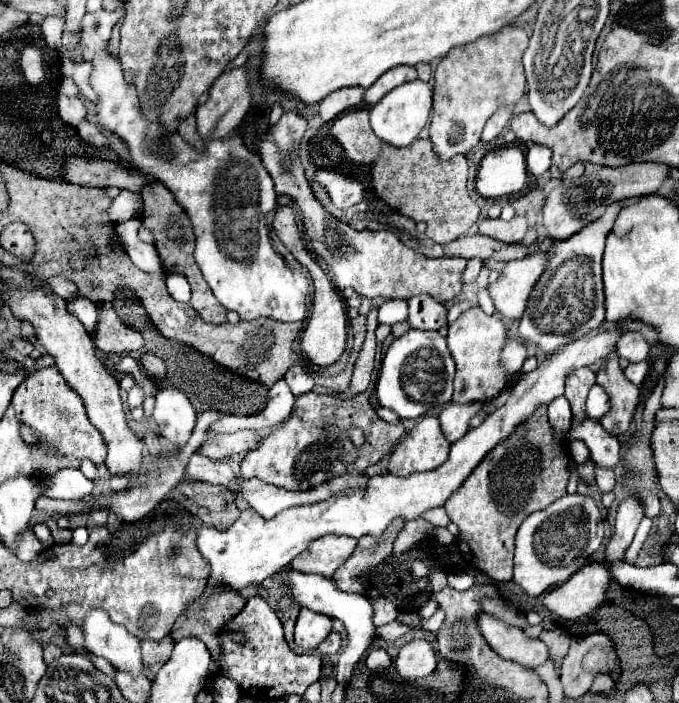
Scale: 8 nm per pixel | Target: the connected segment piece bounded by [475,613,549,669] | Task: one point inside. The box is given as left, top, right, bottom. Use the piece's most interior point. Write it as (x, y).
(508, 641)

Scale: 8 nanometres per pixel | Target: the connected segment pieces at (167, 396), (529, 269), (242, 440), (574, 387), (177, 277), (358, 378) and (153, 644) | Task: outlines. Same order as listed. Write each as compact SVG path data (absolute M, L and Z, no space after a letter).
M167 387L155 395L153 419L159 425L161 437L175 443L175 447L183 447L193 431L197 413L181 389Z
M543 251L531 253L525 259L505 263L499 279L489 285L489 295L493 299L495 311L507 319L519 319L525 311L529 293L543 273L547 255Z
M237 431L237 433L219 433L213 435L209 441L205 441L199 447L199 453L213 459L221 461L225 457L231 457L235 453L247 453L255 449L259 443L259 433L257 431Z
M575 369L575 371L571 371L571 375L567 375L563 395L571 403L575 421L585 419L583 417L585 415L585 397L587 397L587 391L591 389L591 385L595 385L595 373L591 369Z
M171 273L167 277L167 289L171 293L173 299L177 301L183 301L183 303L189 303L189 297L191 297L191 289L189 289L189 281L185 275L181 273Z
M377 309L369 311L367 315L367 337L363 343L363 349L359 353L359 359L355 363L353 369L353 379L351 379L351 387L343 393L343 397L355 397L359 393L363 393L371 381L371 373L373 373L373 359L375 359L375 329L377 329Z
M171 635L163 637L163 641L141 641L143 665L149 671L149 679L153 679L157 671L169 661L173 647L175 647L175 641Z

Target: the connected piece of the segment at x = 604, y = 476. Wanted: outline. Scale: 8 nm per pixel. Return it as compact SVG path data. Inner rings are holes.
M595 467L595 479L597 479L597 487L601 493L609 493L613 491L615 487L615 473L611 469L601 469L601 467Z

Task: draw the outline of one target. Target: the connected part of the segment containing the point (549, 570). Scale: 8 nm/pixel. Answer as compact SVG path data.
M565 495L547 509L531 513L517 531L513 581L531 597L567 581L601 547L603 527L599 523L601 513L595 501L583 495Z

